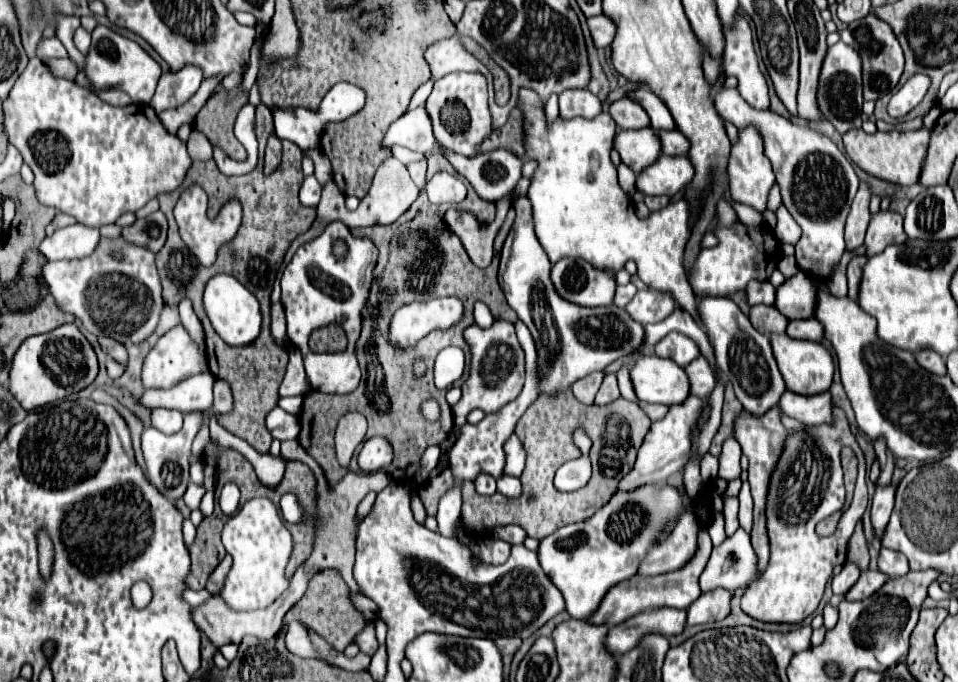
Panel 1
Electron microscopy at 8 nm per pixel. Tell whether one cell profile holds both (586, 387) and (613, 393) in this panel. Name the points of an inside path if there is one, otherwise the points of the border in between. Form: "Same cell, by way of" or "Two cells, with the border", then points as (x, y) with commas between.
Two cells, with the border (594, 403), (599, 388), (601, 387), (603, 380), (605, 379), (606, 373)

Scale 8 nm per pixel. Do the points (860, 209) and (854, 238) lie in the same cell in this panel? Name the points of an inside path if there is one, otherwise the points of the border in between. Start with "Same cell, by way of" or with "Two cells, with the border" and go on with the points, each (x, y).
Same cell, by way of (853, 223)

